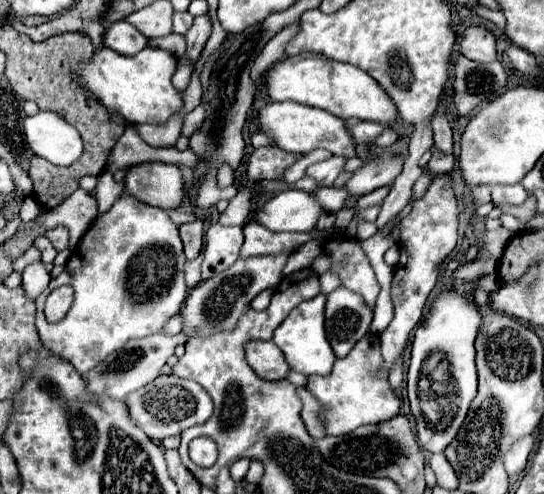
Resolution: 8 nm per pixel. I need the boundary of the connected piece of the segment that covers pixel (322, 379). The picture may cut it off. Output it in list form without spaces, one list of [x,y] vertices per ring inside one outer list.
[[[369,332],[365,338],[361,338],[355,348],[345,356],[339,358],[333,366],[333,372],[329,376],[309,376],[307,388],[319,402],[323,402],[327,408],[323,410],[323,420],[327,422],[327,434],[331,436],[343,436],[353,432],[359,426],[365,424],[377,424],[383,420],[389,420],[397,416],[399,412],[399,398],[395,390],[389,386],[389,380],[379,376],[383,364],[379,336]]]

